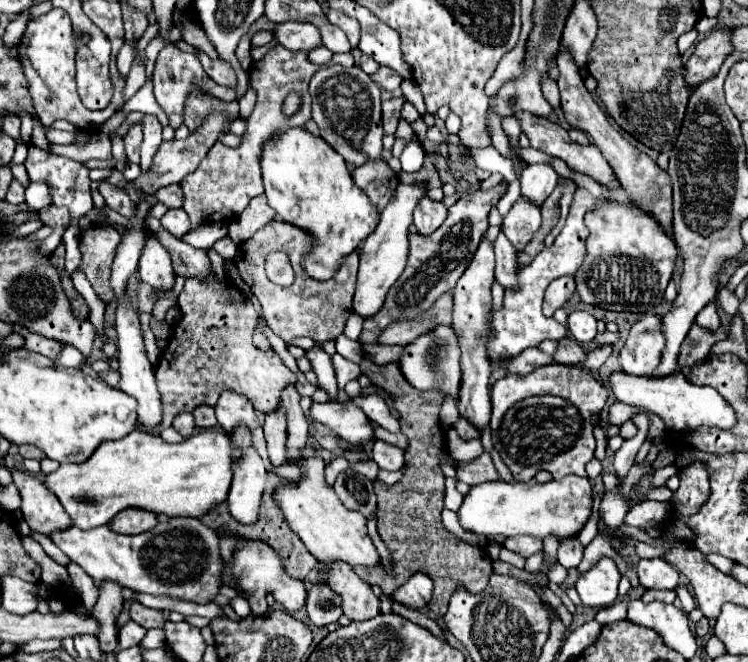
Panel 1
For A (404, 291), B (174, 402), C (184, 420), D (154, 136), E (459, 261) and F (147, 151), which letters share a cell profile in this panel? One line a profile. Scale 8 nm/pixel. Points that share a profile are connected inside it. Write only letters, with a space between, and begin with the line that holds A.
A E
B
C
D F

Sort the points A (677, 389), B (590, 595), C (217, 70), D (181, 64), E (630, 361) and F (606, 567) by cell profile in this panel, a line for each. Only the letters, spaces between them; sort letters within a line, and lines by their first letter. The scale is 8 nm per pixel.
A
B F
C
D
E

